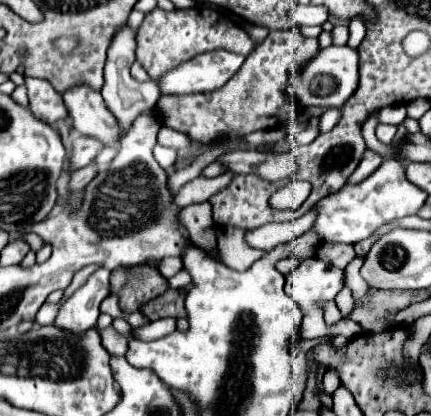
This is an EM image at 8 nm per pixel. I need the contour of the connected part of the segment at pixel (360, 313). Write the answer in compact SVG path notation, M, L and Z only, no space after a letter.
M369 289L367 295L361 299L361 303L353 307L349 319L357 321L365 333L377 333L389 327L385 319L401 311L403 307L407 307L409 299L411 299L411 293L407 291Z

